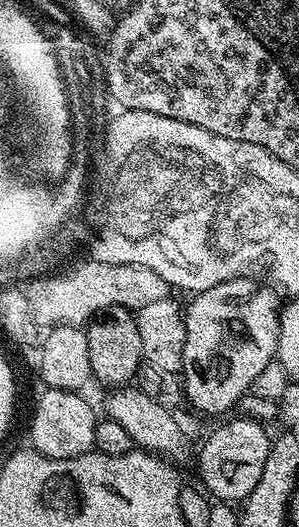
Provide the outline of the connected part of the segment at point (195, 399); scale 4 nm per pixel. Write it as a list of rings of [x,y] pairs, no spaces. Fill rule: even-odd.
[[[243,275],[219,282],[219,286],[196,293],[184,309],[186,345],[181,372],[185,376],[185,396],[190,406],[205,416],[236,409],[263,366],[274,363],[277,355],[277,331],[281,325],[278,293],[249,279],[253,278]]]

